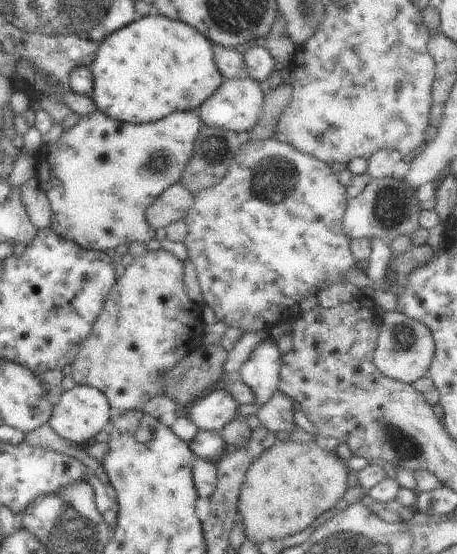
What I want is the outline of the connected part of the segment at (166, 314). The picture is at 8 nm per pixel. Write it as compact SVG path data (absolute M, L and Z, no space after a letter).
M168 249L152 250L126 269L114 286L105 311L97 321L94 333L83 345L80 355L73 363L73 377L77 384L88 384L108 394L115 412L138 410L152 399L165 393L166 378L176 365L182 363L193 351L205 345L205 304L198 303L188 295L186 263Z

